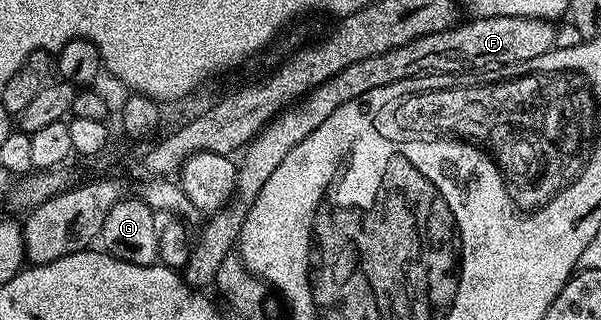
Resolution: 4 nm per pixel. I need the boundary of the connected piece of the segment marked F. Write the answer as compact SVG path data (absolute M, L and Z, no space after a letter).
M480 16L469 19L471 20L465 20L449 30L425 34L413 42L405 42L405 46L397 46L397 50L387 50L385 54L375 54L373 58L353 62L334 78L308 92L294 106L280 112L238 157L234 197L226 208L206 217L199 242L194 243L188 262L181 269L183 279L196 290L214 285L222 260L236 247L247 211L253 206L261 186L269 182L269 174L273 174L273 170L277 170L277 166L285 162L285 154L289 154L293 146L305 142L305 138L309 138L309 134L313 134L313 130L317 130L317 126L321 126L321 122L325 122L325 118L329 118L329 114L333 114L337 106L356 100L361 94L369 94L369 90L377 90L381 86L412 80L418 76L487 74L496 68L541 58L541 54L551 51L557 44L556 25L549 20L528 16Z

